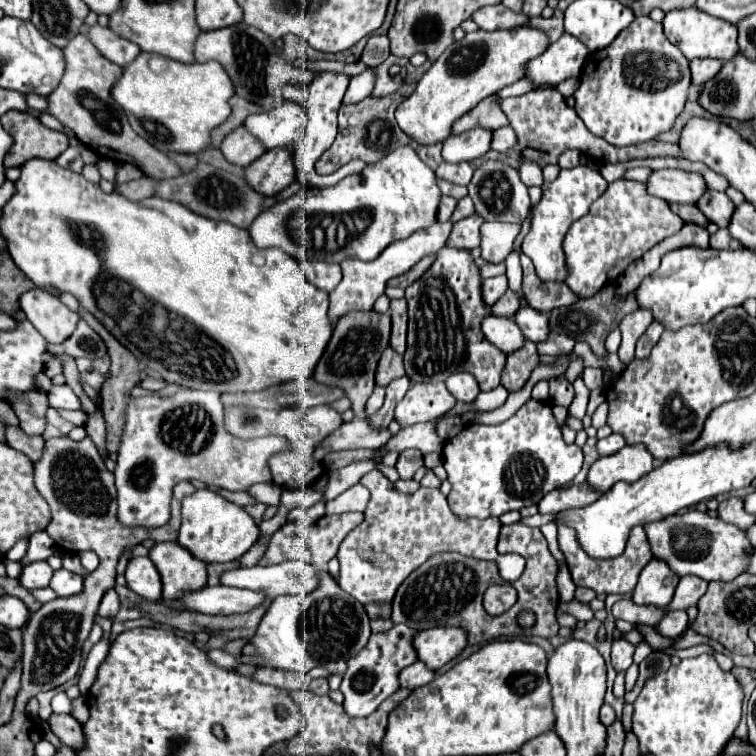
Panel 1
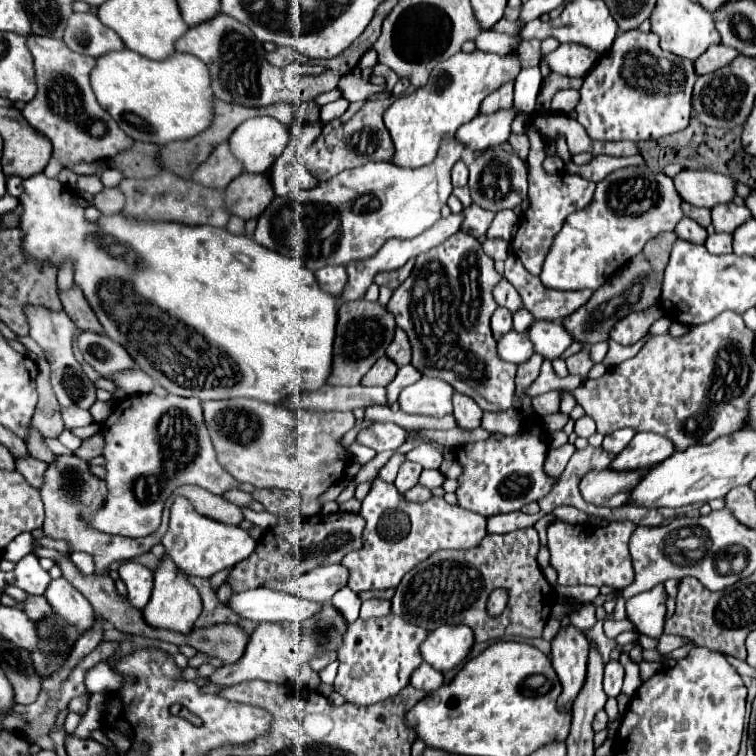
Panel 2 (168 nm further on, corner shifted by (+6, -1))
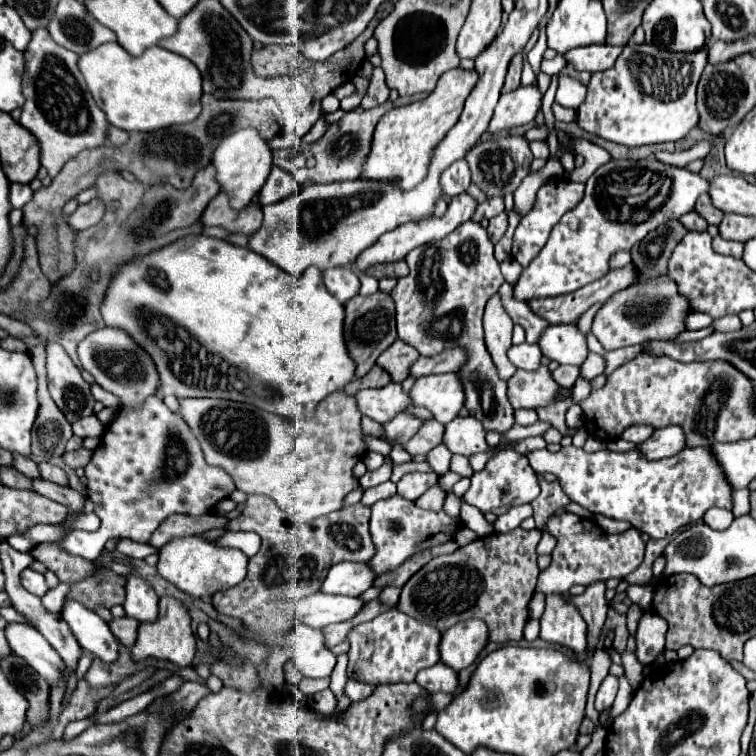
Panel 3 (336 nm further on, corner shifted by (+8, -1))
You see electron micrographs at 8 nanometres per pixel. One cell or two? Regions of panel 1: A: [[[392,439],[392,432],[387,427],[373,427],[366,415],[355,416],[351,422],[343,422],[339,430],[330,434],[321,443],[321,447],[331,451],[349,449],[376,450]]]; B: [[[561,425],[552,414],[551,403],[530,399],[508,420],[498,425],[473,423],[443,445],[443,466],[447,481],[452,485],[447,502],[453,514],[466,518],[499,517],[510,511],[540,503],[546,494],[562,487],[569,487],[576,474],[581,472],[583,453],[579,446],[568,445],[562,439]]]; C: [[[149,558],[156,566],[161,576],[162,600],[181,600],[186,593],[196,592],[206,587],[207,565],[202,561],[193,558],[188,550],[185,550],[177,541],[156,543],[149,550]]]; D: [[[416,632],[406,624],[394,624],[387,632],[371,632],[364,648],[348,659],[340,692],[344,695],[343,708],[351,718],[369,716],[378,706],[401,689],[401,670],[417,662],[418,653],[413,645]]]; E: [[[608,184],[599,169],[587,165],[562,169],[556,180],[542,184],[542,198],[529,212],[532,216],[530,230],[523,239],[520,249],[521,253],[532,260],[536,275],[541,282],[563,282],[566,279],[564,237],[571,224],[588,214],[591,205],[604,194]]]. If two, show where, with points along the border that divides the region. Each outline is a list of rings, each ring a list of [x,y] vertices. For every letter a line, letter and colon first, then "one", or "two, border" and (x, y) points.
A: one
B: one
C: one
D: one
E: one

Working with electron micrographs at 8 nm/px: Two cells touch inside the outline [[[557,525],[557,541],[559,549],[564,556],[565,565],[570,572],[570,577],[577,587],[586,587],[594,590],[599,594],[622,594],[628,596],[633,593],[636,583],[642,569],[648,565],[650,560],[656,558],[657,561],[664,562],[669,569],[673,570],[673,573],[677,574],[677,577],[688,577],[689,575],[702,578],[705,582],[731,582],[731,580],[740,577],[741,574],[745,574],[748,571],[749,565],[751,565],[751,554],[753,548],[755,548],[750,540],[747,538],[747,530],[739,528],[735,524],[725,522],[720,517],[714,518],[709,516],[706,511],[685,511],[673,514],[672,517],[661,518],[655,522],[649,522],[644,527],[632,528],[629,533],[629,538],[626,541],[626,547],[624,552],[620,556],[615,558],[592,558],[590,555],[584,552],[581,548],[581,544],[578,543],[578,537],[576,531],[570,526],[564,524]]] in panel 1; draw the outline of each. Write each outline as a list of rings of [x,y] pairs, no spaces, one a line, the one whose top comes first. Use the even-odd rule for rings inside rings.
[[[685,511],[649,522],[643,527],[649,551],[657,561],[664,562],[677,577],[689,575],[705,582],[731,582],[748,571],[751,554],[755,548],[747,538],[747,530],[725,522],[720,517],[709,516],[706,511]]]
[[[564,524],[557,525],[557,541],[559,549],[564,556],[565,565],[570,572],[570,577],[577,587],[586,587],[599,594],[622,594],[628,596],[633,593],[642,569],[653,560],[652,551],[649,551],[649,544],[645,537],[643,527],[636,526],[629,533],[624,552],[615,558],[592,558],[584,552],[581,544],[578,543],[576,531]]]

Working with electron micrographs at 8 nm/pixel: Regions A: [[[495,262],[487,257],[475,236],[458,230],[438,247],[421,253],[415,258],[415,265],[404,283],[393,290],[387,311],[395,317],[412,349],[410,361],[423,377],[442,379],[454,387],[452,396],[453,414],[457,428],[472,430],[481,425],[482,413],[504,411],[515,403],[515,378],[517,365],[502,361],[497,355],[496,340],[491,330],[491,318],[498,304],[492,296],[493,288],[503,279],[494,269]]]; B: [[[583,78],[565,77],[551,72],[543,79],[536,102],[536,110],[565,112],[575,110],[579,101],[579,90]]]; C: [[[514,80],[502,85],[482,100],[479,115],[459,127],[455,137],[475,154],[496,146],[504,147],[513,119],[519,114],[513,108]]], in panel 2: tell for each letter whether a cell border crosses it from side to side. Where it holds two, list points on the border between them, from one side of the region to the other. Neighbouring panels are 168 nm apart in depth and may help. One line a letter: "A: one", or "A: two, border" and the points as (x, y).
A: two, border (455, 391), (467, 394), (483, 410)
B: two, border (577, 89), (561, 89), (551, 99), (551, 109)
C: two, border (512, 108), (495, 110), (479, 114)

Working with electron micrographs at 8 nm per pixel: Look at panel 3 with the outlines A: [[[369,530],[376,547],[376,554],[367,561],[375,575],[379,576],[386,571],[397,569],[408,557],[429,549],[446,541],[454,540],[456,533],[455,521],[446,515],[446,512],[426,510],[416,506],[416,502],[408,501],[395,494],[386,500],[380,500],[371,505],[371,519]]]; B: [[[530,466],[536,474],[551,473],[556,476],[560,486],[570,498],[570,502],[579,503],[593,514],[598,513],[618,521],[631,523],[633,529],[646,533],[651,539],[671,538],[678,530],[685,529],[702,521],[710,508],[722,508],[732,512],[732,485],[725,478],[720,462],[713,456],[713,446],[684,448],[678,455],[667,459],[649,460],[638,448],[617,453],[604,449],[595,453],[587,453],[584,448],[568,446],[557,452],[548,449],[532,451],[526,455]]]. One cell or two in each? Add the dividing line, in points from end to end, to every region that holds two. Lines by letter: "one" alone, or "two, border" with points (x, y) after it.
A: one
B: one

